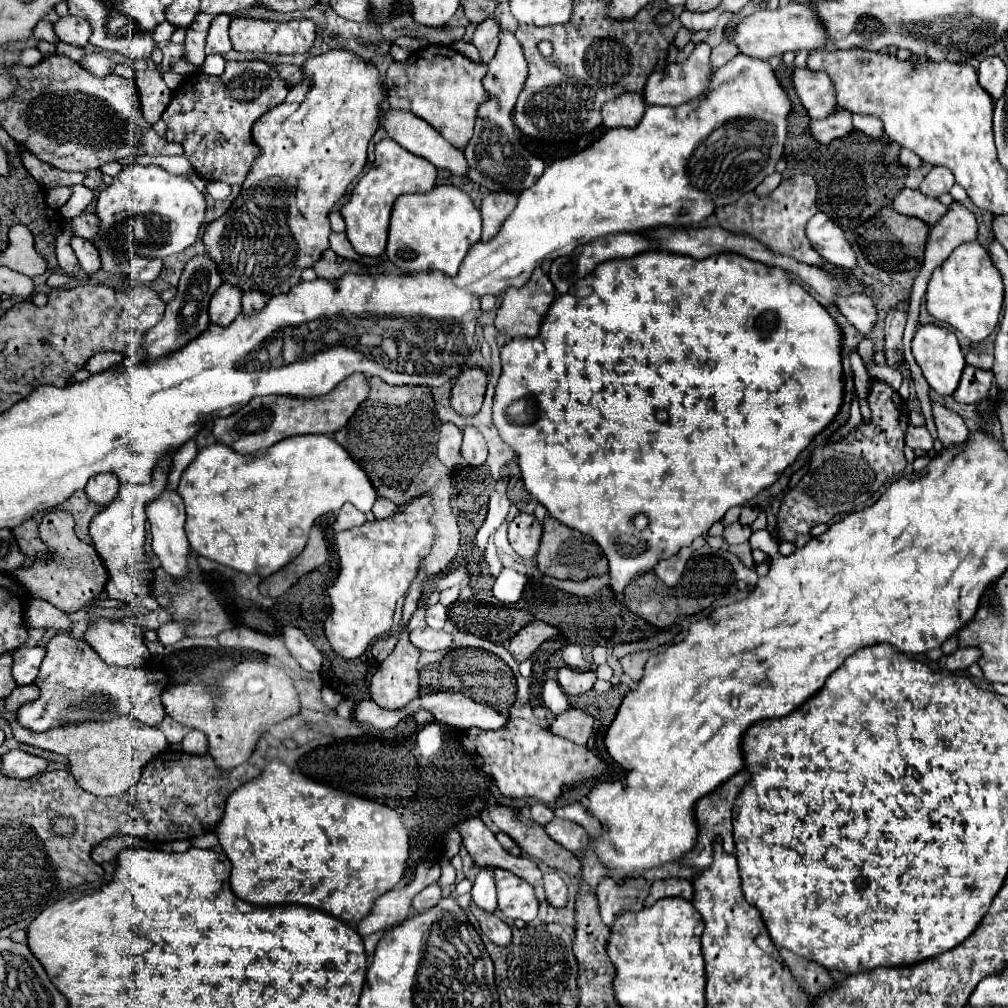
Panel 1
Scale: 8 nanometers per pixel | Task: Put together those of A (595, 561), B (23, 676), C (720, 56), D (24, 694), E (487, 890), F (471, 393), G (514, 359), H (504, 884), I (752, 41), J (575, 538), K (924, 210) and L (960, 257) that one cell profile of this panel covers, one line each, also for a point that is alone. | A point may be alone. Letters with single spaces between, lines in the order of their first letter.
A J
B
C
D
E
F
G
H
I
K
L

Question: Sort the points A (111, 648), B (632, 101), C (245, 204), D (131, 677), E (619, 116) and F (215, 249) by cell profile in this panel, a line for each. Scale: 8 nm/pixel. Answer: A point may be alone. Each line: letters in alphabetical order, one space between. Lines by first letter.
A
B E
C F
D

